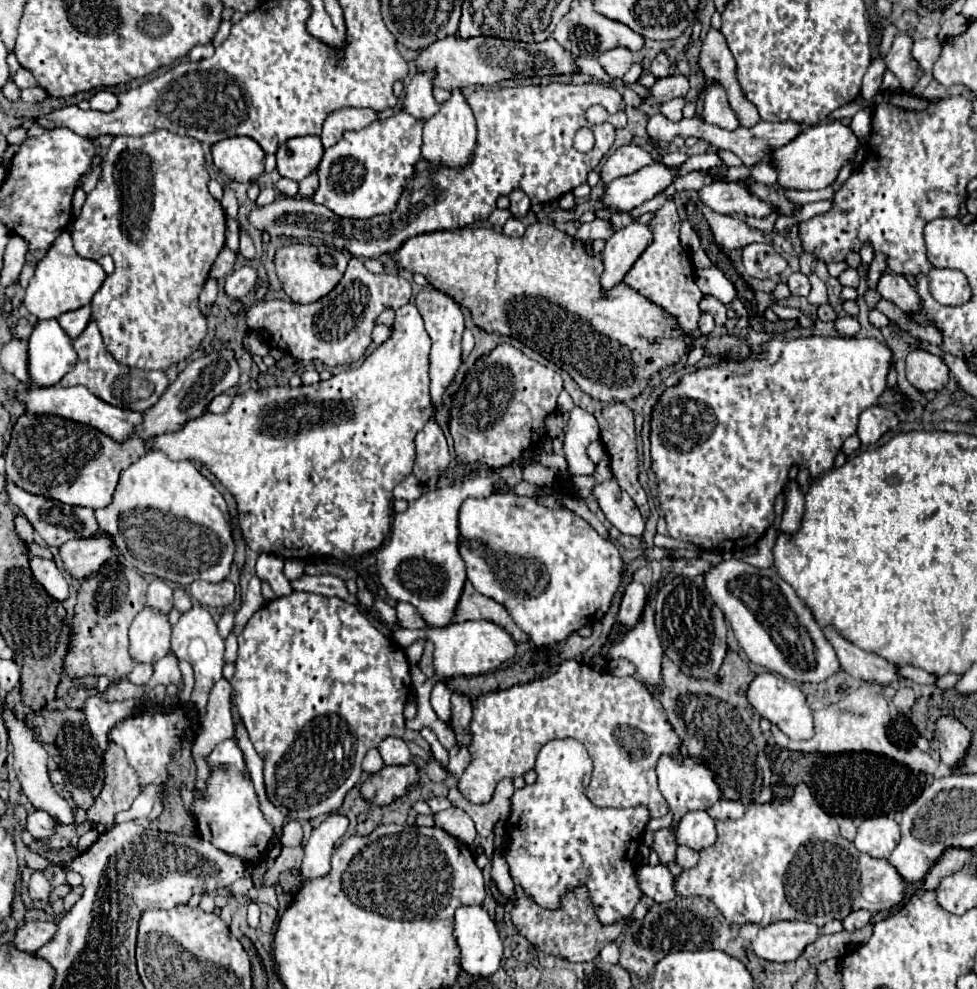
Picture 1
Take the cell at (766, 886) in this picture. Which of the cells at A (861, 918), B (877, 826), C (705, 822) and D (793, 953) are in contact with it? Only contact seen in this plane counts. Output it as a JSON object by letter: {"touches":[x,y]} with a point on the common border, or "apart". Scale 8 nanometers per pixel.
{"A":{"touches":[857,909]},"B":{"touches":[867,854]},"C":{"touches":[715,839]},"D":{"touches":[792,920]}}

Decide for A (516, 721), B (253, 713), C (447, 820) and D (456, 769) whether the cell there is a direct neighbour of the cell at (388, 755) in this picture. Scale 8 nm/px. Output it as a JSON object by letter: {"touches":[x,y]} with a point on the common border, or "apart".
{"A":"apart","B":{"touches":[387,737]},"C":"apart","D":"apart"}

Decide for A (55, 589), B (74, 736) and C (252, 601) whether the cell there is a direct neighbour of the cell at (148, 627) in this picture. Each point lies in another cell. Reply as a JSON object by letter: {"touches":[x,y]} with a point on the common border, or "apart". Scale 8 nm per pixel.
{"A":"apart","B":"apart","C":"apart"}

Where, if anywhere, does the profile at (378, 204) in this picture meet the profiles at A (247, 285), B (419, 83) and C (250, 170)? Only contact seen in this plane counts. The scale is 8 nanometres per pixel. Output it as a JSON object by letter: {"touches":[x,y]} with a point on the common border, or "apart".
{"A":"apart","B":{"touches":[414,115]},"C":"apart"}

